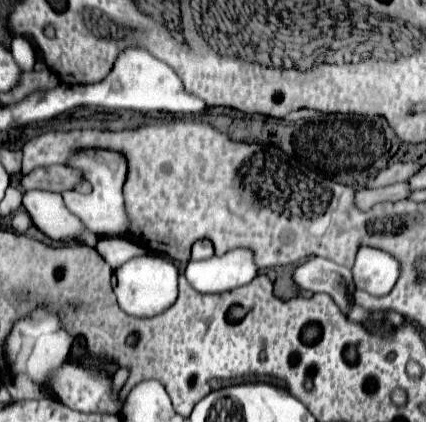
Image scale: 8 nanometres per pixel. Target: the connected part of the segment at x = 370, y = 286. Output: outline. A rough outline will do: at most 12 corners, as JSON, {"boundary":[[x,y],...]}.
{"boundary":[[362,247],[356,287],[382,297],[400,277],[400,261]]}

